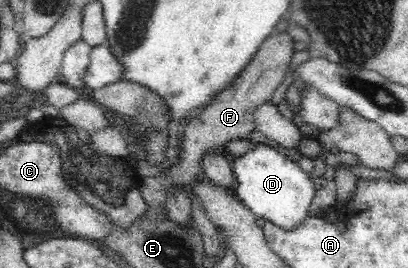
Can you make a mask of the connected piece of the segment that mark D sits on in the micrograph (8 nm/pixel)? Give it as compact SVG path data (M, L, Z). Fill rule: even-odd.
M256 144L233 165L236 186L233 194L257 218L264 218L286 232L294 232L310 218L310 206L318 189L310 173L271 146Z

